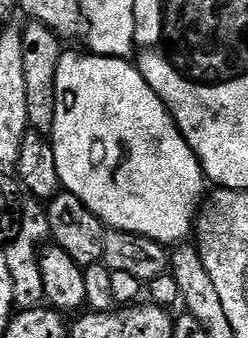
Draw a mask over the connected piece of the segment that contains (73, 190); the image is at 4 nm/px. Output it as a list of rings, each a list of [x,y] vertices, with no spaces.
[[[65,49],[58,60],[56,111],[50,127],[50,141],[61,187],[67,193],[78,196],[78,200],[82,200],[82,204],[86,204],[86,208],[90,208],[90,212],[94,212],[94,216],[98,216],[105,227],[149,238],[159,242],[165,248],[172,248],[183,243],[187,239],[184,237],[187,234],[189,237],[193,233],[196,216],[200,213],[200,207],[206,197],[204,169],[200,166],[199,160],[196,159],[196,153],[190,148],[190,144],[186,144],[182,132],[176,127],[176,121],[172,119],[171,114],[164,106],[164,101],[156,95],[154,88],[150,88],[150,84],[144,79],[144,74],[139,65],[133,64],[126,58],[108,58],[105,54],[91,52],[79,54],[76,50]]]

